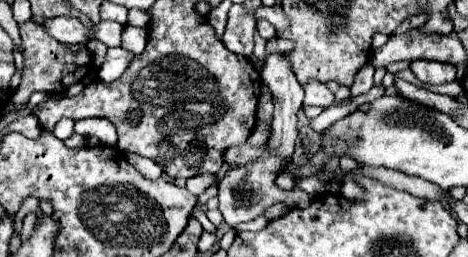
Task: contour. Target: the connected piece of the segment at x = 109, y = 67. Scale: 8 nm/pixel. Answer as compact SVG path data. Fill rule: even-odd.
M120 47L108 49L105 61L98 69L97 78L101 81L114 81L114 79L118 79L118 75L124 73L124 69L130 65L132 59L134 59L134 55L130 51L124 51Z

